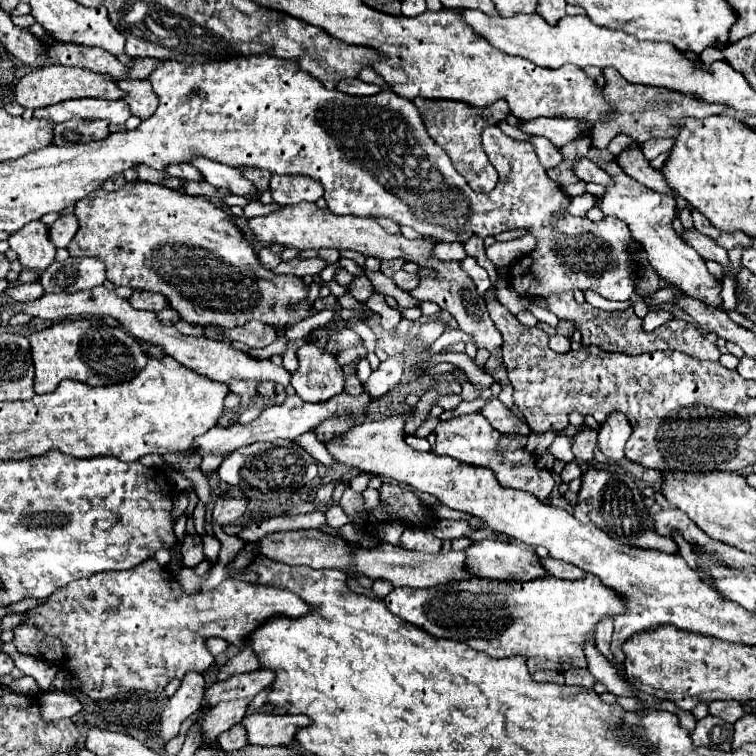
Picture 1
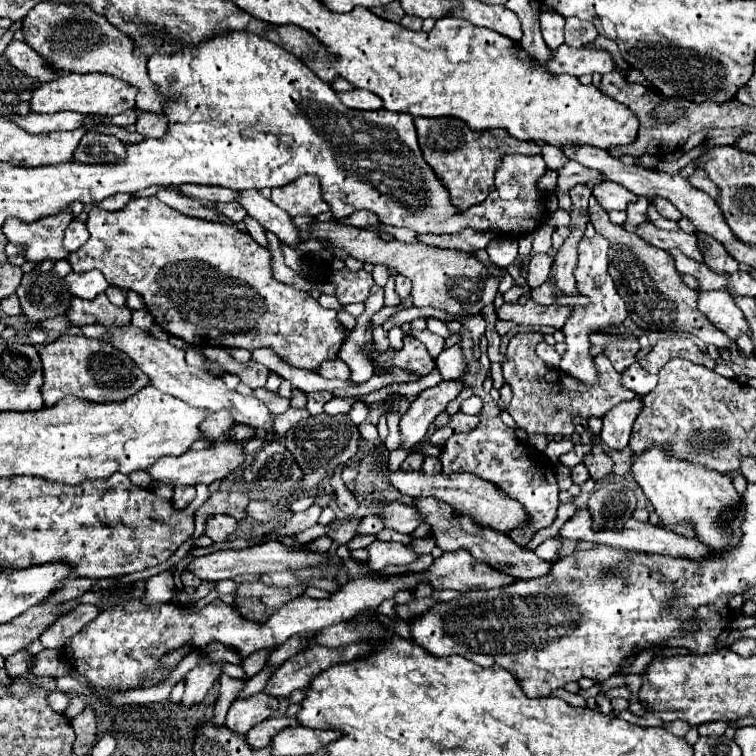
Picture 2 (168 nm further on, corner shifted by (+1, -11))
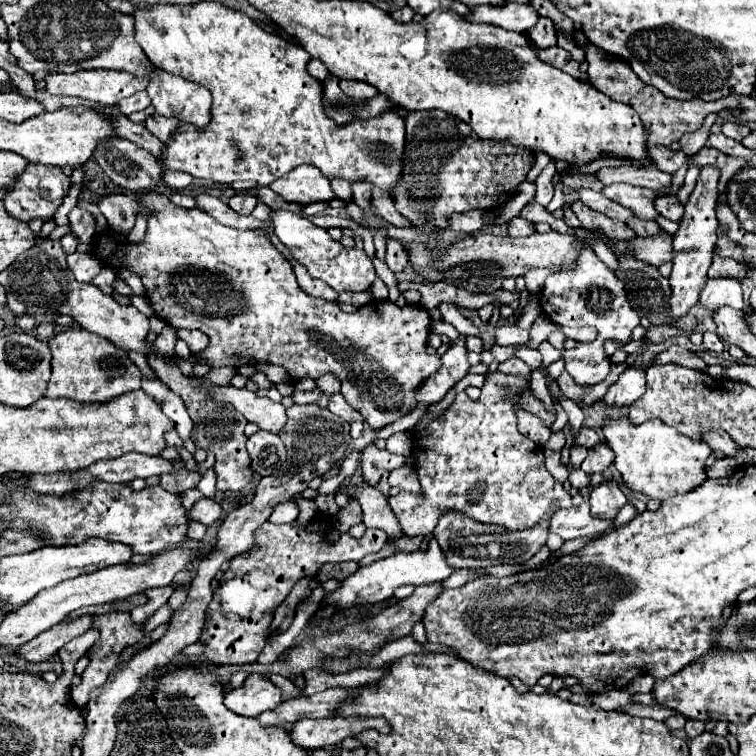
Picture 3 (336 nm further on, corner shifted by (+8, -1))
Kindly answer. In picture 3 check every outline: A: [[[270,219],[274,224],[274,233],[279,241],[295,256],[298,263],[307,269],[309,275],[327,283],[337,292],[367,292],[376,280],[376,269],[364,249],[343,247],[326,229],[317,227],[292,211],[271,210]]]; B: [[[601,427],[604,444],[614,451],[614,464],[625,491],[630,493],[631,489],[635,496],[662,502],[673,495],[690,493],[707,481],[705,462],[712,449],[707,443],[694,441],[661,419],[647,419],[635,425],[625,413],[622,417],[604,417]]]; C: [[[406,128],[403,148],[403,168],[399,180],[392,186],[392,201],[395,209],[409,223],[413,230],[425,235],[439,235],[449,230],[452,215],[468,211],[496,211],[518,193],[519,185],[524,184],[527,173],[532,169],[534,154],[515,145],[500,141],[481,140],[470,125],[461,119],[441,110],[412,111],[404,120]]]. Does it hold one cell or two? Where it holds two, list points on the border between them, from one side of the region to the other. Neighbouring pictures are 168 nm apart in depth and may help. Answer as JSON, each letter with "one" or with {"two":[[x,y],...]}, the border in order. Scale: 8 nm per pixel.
{"A":"one","B":"one","C":"one"}

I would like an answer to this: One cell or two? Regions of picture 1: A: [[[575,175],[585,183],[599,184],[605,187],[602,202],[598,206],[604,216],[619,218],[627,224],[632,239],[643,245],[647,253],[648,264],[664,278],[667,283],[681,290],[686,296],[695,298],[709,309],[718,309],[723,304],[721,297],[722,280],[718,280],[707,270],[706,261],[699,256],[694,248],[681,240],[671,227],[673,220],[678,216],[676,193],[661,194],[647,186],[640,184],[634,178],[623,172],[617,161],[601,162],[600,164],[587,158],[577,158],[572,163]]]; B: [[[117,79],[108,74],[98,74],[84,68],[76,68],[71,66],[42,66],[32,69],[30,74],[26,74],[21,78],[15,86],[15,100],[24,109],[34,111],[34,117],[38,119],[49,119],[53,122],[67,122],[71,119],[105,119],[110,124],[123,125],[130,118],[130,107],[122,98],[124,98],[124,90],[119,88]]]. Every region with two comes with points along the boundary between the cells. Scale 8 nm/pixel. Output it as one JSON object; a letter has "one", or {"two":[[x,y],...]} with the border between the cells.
{"A":{"two":[[597,165],[611,178],[611,184],[605,188]]},"B":{"two":[[121,99],[71,98],[33,110]]}}

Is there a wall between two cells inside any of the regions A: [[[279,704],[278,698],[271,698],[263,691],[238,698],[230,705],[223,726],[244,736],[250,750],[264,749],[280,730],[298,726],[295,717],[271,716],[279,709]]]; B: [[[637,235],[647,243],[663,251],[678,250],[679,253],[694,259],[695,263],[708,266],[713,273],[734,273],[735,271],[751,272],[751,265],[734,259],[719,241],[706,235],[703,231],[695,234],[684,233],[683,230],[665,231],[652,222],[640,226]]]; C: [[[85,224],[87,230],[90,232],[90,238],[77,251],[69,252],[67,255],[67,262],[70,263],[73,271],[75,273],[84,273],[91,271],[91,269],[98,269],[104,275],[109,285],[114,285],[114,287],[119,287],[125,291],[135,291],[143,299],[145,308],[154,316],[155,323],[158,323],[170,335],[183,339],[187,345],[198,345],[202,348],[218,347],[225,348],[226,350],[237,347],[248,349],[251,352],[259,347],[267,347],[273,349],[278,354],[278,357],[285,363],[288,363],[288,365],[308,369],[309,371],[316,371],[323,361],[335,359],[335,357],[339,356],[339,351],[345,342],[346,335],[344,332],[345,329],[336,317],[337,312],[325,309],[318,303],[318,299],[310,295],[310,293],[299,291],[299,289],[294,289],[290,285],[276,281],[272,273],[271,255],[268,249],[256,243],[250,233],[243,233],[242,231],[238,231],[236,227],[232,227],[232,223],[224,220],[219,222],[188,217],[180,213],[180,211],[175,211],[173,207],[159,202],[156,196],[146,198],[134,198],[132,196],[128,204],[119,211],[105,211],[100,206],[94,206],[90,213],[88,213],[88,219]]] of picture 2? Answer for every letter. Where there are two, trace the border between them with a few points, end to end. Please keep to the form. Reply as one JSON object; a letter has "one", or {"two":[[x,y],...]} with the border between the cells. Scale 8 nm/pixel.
{"A":{"two":[[271,716],[252,726],[244,736]]},"B":{"two":[[695,234],[694,236],[706,264]]},"C":"one"}

